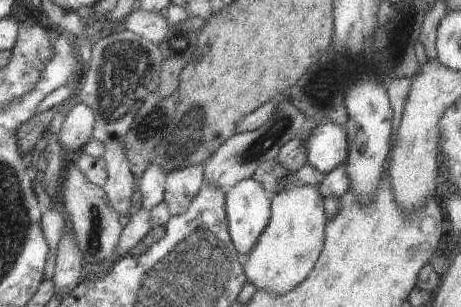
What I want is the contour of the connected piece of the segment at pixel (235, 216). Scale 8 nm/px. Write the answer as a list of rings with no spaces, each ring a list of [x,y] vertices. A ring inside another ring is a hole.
[[[255,179],[238,183],[228,191],[228,215],[230,230],[245,258],[269,223],[271,217],[271,195]]]

